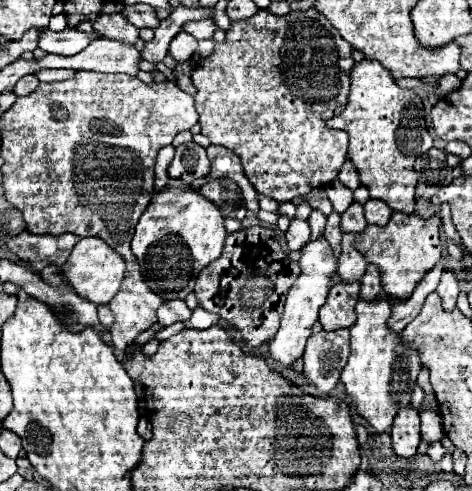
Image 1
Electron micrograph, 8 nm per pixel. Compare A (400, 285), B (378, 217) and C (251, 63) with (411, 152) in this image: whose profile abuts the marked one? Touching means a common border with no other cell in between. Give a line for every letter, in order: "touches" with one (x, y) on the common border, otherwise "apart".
A: touches (403, 213)
B: touches (384, 202)
C: touches (341, 112)

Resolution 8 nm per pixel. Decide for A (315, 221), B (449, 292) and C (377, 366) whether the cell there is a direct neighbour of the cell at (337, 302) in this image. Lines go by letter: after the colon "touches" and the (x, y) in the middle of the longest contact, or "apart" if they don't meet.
A: apart
B: apart
C: touches (355, 313)

